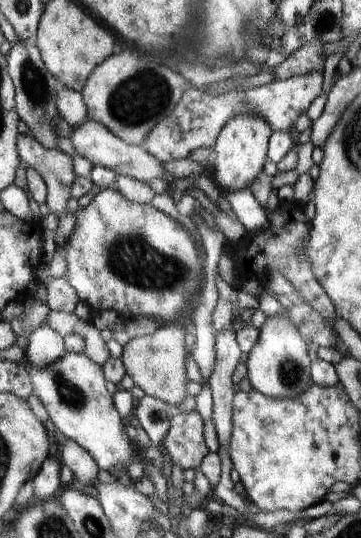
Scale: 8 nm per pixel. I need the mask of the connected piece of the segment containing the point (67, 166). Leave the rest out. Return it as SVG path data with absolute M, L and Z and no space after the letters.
M17 134L17 152L22 162L26 166L31 166L37 172L47 186L47 206L50 213L51 224L54 229L54 223L57 223L58 217L65 214L67 203L71 197L71 184L75 178L73 166L71 164L71 157L59 150L47 150L45 146L41 146L39 142L31 138L27 134Z

